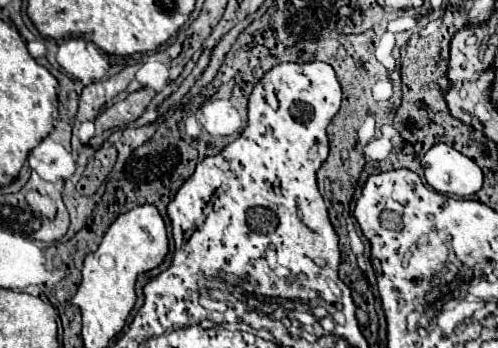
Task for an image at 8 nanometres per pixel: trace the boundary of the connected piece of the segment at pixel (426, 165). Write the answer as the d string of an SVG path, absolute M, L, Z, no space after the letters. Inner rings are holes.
M446 143L434 145L424 155L422 169L428 185L440 193L468 197L482 187L480 167Z

